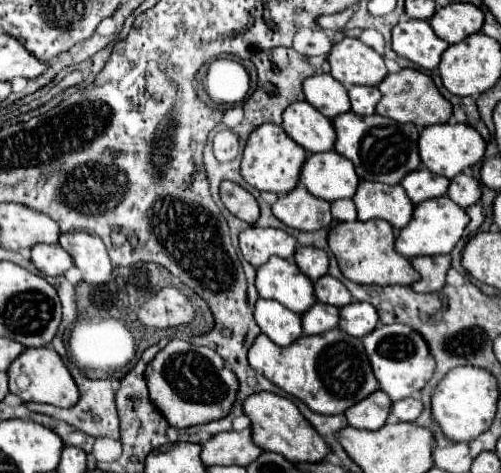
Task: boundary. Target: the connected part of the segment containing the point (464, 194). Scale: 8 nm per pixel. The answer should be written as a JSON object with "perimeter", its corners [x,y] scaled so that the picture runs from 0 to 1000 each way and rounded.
{"perimeter":[[[916,366],[912,374],[900,378],[900,391],[896,391],[892,412],[896,412],[916,438],[936,438],[936,433],[944,433],[944,429],[956,425],[956,416],[960,416],[960,395],[956,395],[956,387],[952,387],[944,374],[936,374],[936,370],[928,370],[928,366]]]}

